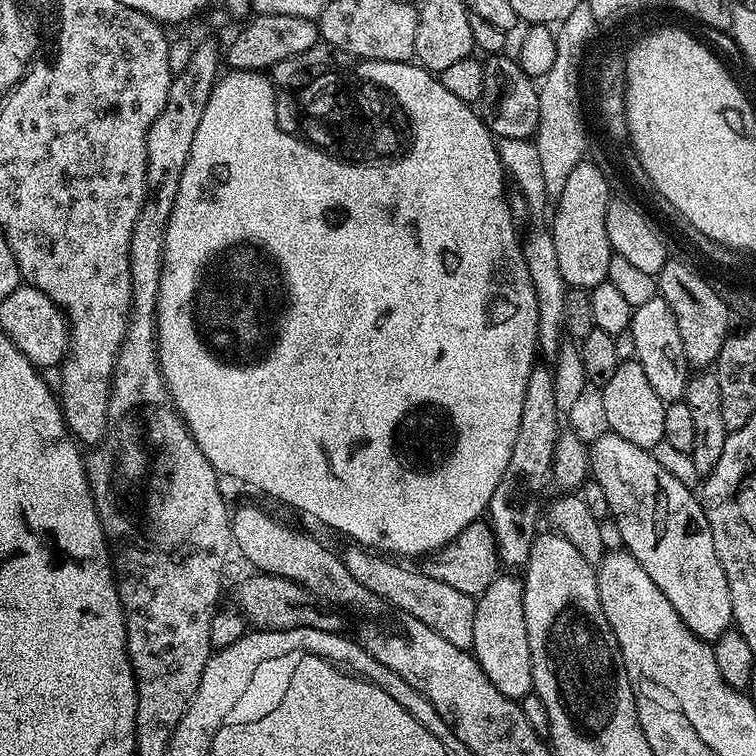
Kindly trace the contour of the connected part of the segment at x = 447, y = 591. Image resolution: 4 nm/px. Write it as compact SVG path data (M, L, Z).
M359 543L347 545L345 552L339 553L340 560L350 570L357 582L362 582L368 592L373 592L377 600L384 601L397 612L405 612L418 622L426 622L434 634L442 634L446 642L451 642L459 648L471 649L474 642L474 610L476 600L462 594L462 590L454 590L454 586L446 586L446 582L438 582L438 578L430 578L427 571L415 572L407 568L407 563L397 562L384 554L361 548Z

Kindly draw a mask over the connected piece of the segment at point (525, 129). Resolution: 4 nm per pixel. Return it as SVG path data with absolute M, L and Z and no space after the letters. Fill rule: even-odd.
M492 54L483 61L484 93L478 101L482 113L482 123L493 137L520 138L526 140L536 135L538 126L538 98L540 93L534 80L528 76L517 61L508 54Z

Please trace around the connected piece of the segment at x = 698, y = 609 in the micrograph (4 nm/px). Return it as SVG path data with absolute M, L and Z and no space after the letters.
M605 434L600 444L592 444L591 479L597 480L602 490L608 492L608 510L614 517L618 530L624 539L623 547L631 551L633 558L650 574L654 586L670 598L670 606L678 610L682 622L699 640L715 642L728 629L733 627L732 607L730 606L730 586L726 582L726 570L718 562L718 553L714 550L714 534L710 534L710 522L706 522L703 503L688 489L685 481L674 478L670 470L658 466L647 448L625 444L621 436Z

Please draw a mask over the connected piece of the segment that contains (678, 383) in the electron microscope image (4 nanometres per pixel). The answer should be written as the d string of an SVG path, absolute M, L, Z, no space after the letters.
M660 295L650 298L643 306L632 309L632 326L630 329L634 338L636 360L646 373L646 379L658 398L665 402L682 400L688 385L690 365L686 358L686 350L682 350L682 334L678 334L678 322L666 306Z

